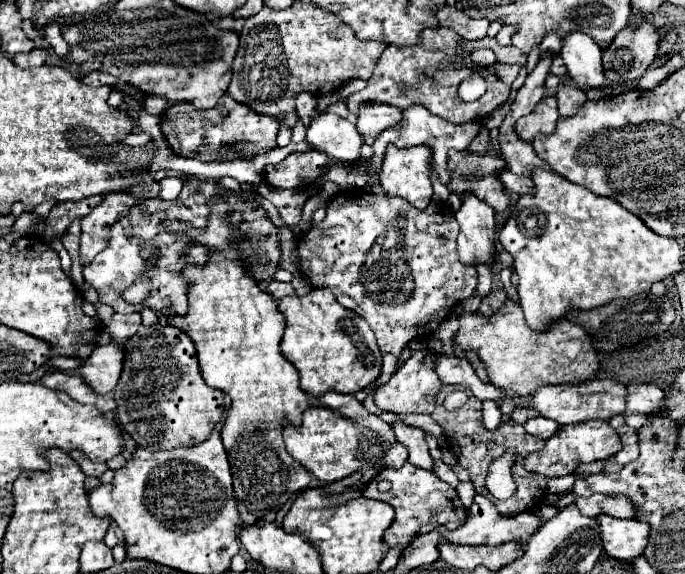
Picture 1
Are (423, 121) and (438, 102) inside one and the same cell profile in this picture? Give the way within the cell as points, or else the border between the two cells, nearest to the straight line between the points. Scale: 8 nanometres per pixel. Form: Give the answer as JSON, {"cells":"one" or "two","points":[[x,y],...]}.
{"cells":"two","points":[[403,110],[411,106],[421,105],[430,113],[450,123],[460,124],[473,120],[481,121]]}

